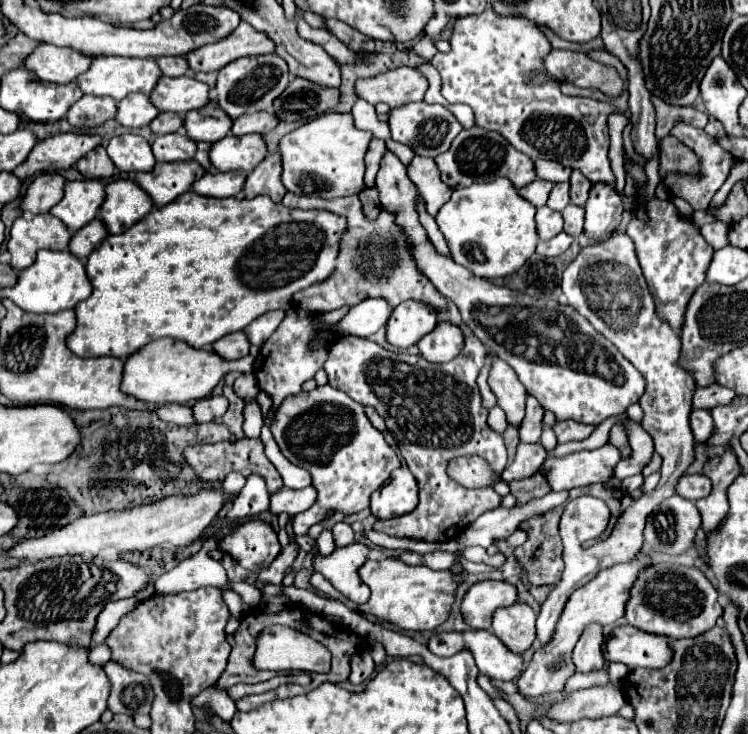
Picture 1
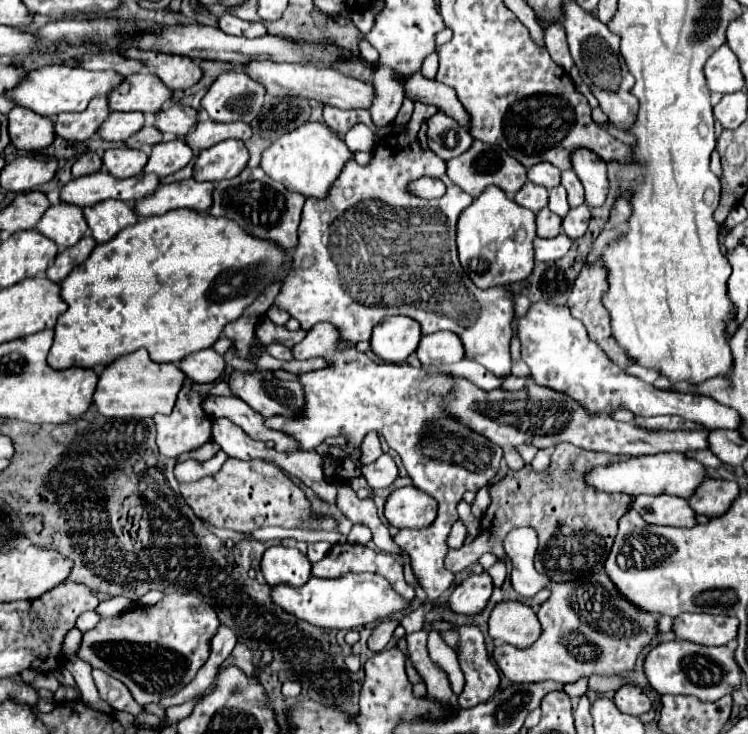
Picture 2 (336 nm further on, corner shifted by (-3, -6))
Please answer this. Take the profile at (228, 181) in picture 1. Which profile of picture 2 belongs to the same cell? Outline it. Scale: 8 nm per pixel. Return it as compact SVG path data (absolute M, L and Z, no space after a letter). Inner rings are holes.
M189 178L157 186L153 194L139 198L133 204L133 210L139 216L157 216L175 208L191 208L203 214L209 210L209 202L213 202L213 184Z

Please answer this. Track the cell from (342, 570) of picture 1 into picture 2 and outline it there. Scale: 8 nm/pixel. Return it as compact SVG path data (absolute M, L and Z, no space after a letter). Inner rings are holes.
M273 546L263 554L261 574L269 586L303 586L311 576L311 562L297 548Z

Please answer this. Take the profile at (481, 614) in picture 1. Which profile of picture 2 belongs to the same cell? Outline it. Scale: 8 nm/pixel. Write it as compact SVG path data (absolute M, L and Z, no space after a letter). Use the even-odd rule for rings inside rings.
M473 574L465 582L455 586L451 596L447 598L447 604L453 612L473 616L485 608L487 600L491 598L491 592L493 592L491 578L487 574Z

